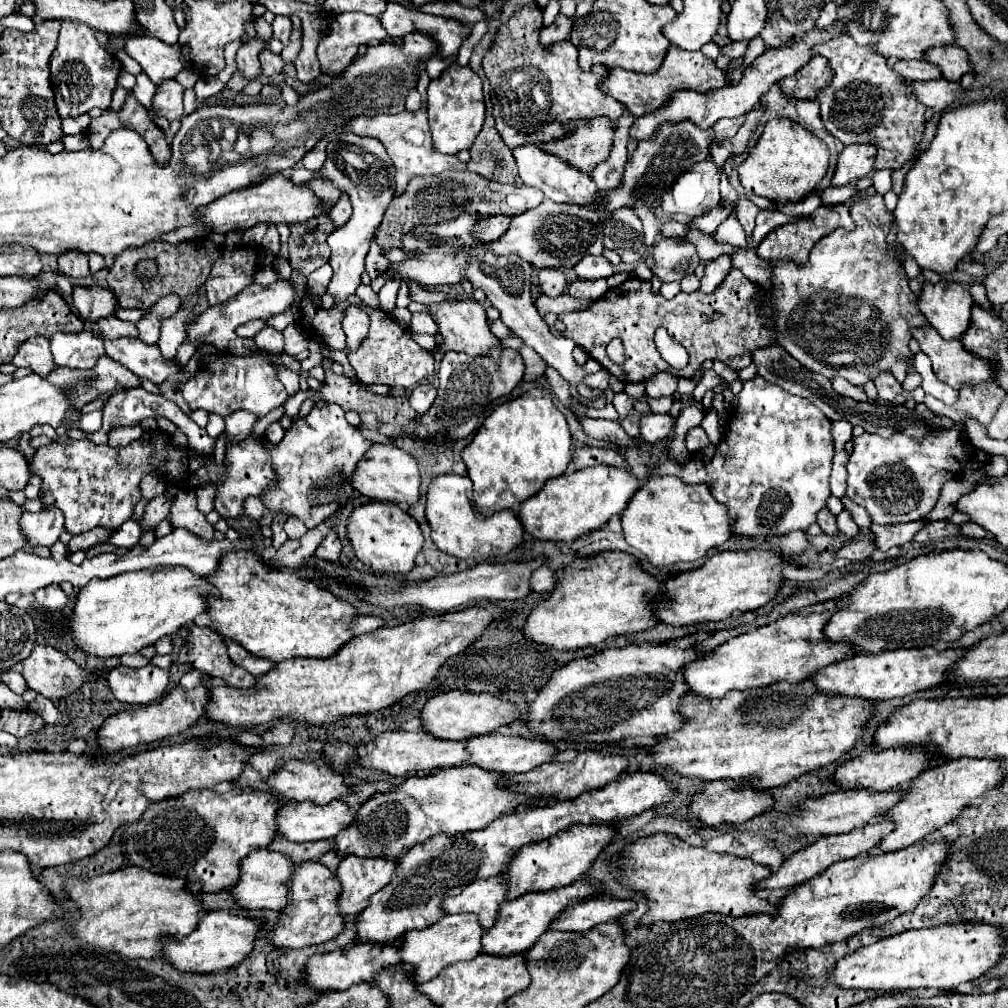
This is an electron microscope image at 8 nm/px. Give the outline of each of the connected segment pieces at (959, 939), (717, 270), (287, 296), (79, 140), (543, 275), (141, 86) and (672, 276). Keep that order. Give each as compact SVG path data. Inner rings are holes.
M949 924L921 930L907 930L875 944L863 946L841 958L827 980L839 988L903 992L909 988L955 988L971 982L1001 960L1005 932L987 924Z
M721 256L715 258L711 262L705 264L705 272L701 276L701 292L711 292L719 286L719 282L723 282L723 278L727 276L727 272L731 270L731 256Z
M279 280L271 286L251 284L251 286L243 288L243 292L239 292L239 296L233 296L231 300L227 300L219 306L211 306L205 312L201 312L197 316L197 320L187 328L187 338L193 340L193 342L209 342L209 344L217 346L219 350L227 350L227 352L233 352L233 354L257 354L259 350L257 350L255 342L247 340L247 338L239 338L235 334L235 328L249 322L249 320L255 320L255 318L267 320L275 314L281 314L291 304L295 304L295 300L299 296L305 296L305 294L309 294L309 286L305 286L303 292L299 292L289 280Z
M81 134L63 136L61 142L63 142L63 148L65 148L65 150L83 150L83 148L89 146L89 140L85 140Z
M541 268L539 286L547 296L559 296L565 290L567 280L565 280L565 274L557 268Z
M137 76L137 84L135 84L135 92L133 96L137 96L137 100L145 106L145 108L151 108L151 98L154 97L157 86L149 80L149 78L143 78L143 76Z
M665 238L657 242L651 250L653 266L651 272L657 276L663 284L673 280L683 280L685 276L693 274L693 270L699 266L699 256L695 252L695 246L691 242L677 244L673 238Z

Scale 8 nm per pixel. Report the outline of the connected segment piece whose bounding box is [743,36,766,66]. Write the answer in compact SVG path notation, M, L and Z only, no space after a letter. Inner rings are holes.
M760 36L753 38L743 57L743 63L749 66L757 56L761 55L766 50L763 40Z

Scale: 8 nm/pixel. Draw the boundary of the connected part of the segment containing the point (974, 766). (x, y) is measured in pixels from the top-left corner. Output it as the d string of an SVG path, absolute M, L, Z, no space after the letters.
M957 758L957 760L945 760L939 766L925 770L923 774L917 776L917 780L909 782L905 790L901 790L903 800L899 800L899 804L895 804L891 812L887 812L887 820L891 820L895 828L881 840L877 848L881 852L895 852L923 840L939 826L953 822L963 812L963 808L969 806L973 798L979 798L987 790L999 786L1001 780L1003 780L1003 770L999 760Z

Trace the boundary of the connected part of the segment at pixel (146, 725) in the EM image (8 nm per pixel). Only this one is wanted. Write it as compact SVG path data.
M175 686L165 698L161 698L161 702L153 702L137 710L119 710L117 714L109 716L97 730L97 746L103 748L107 754L115 754L125 748L135 748L139 744L149 744L179 734L187 730L195 720L203 718L203 706L207 704L207 694L209 690L205 686L197 686L193 690L183 690L181 686Z

